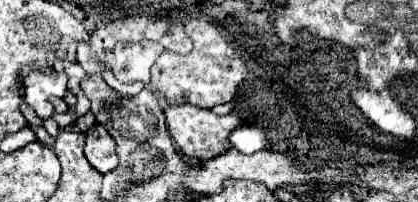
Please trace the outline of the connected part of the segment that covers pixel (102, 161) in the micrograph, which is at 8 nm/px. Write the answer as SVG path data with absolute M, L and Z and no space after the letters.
M101 123L87 131L85 157L99 173L107 173L117 167L117 143Z

